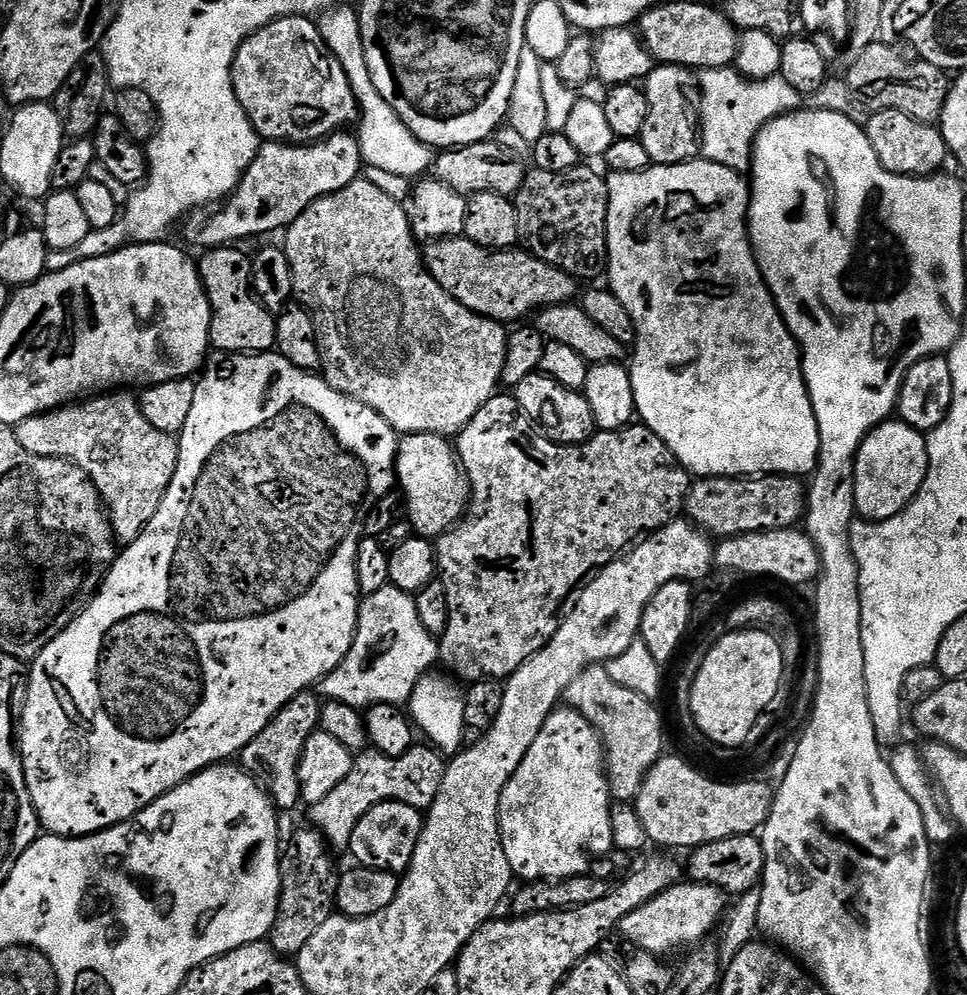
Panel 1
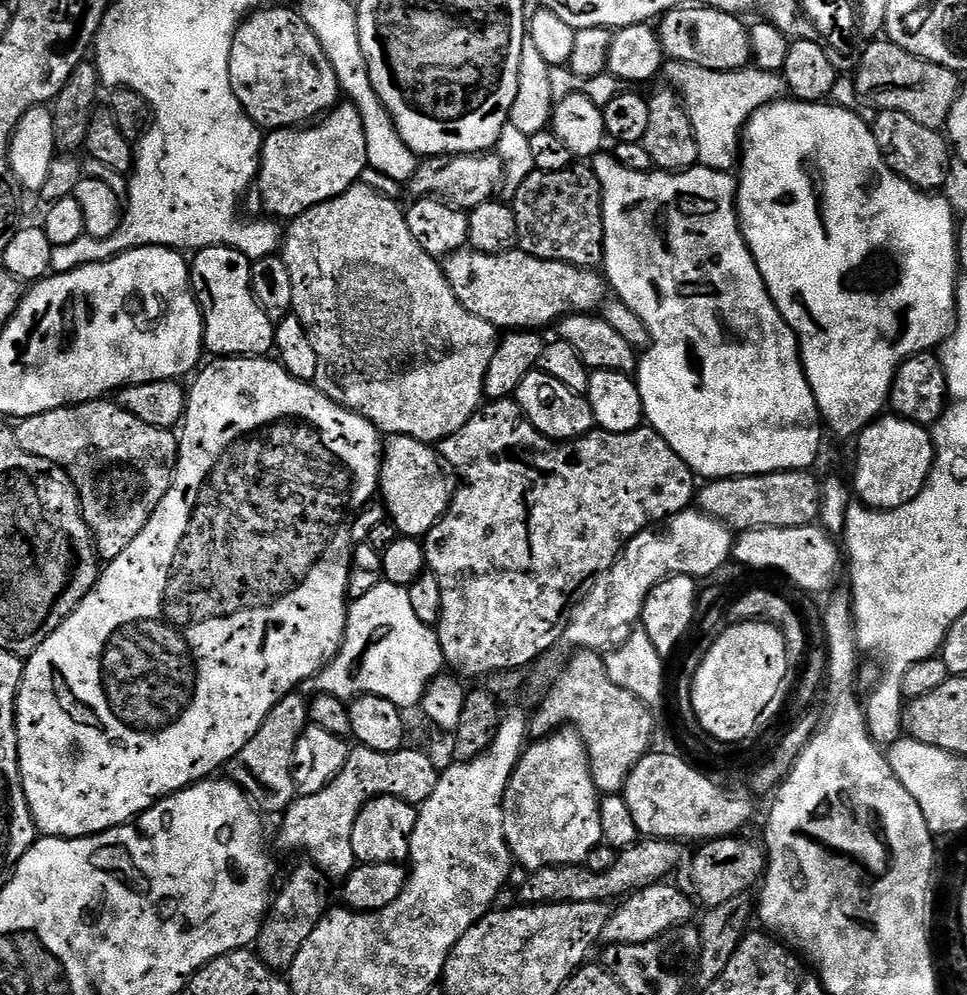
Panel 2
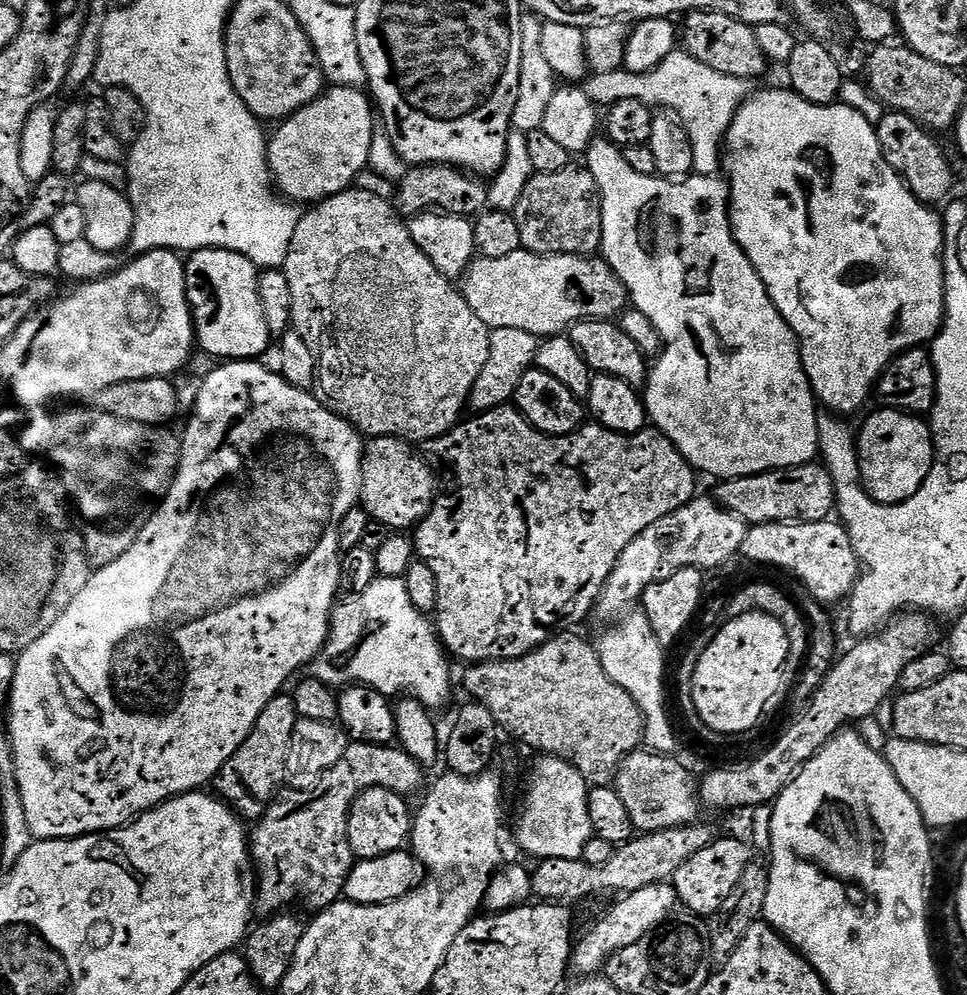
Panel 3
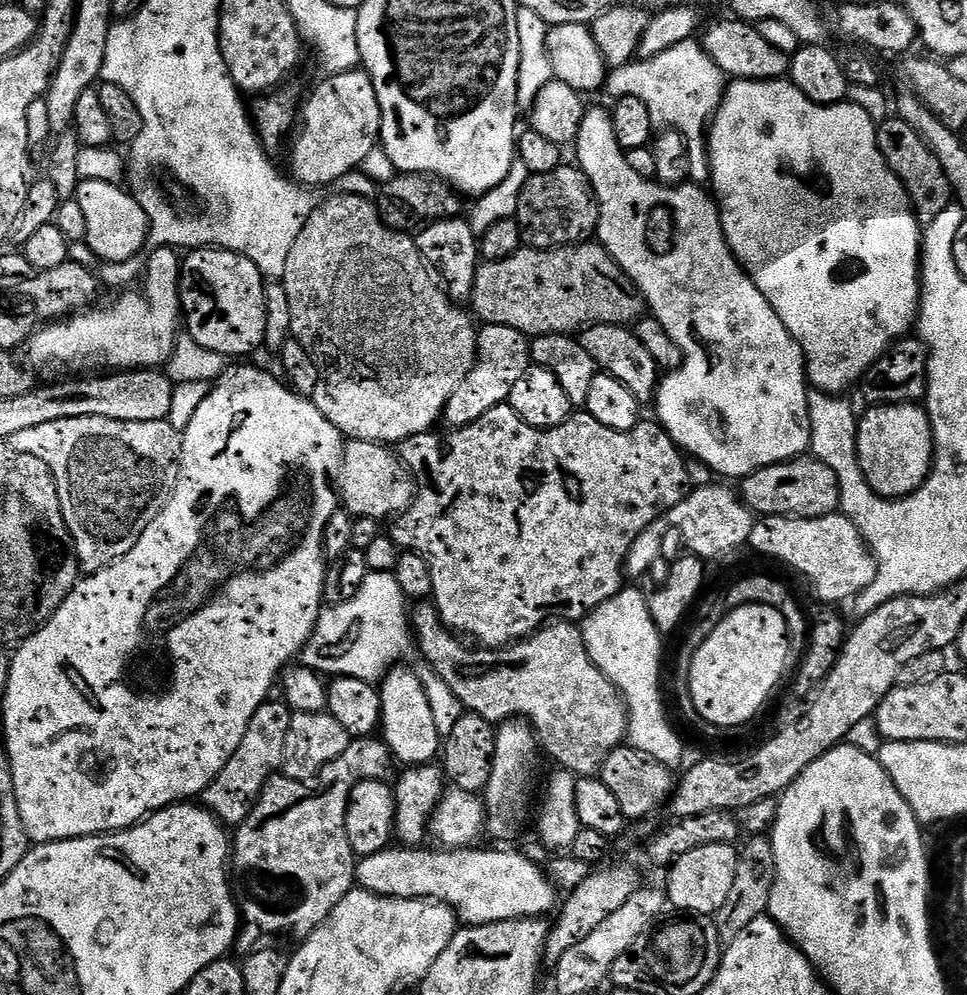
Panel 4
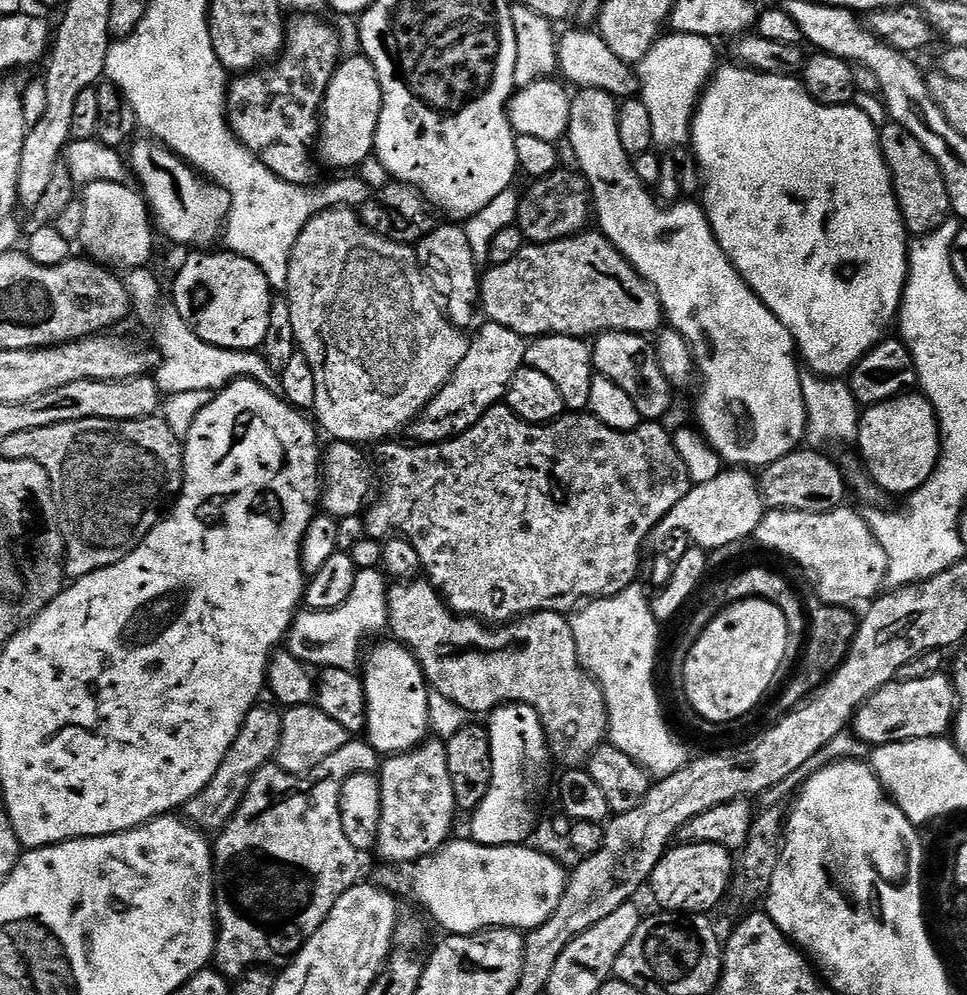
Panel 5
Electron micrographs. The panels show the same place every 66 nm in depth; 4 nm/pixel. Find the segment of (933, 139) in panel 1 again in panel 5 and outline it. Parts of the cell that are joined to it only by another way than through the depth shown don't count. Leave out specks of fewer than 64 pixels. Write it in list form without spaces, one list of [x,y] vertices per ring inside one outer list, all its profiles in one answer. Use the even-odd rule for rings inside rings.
[[[889,123],[880,133],[880,149],[892,175],[892,189],[896,191],[896,201],[904,219],[904,227],[912,234],[932,232],[950,216],[950,194],[946,194],[946,182],[942,170],[926,154],[922,142],[910,134],[901,124]]]

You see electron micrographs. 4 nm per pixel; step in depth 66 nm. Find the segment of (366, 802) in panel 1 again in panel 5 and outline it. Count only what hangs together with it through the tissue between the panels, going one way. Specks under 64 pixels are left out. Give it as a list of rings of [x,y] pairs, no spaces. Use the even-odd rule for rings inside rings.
[[[349,738],[342,750],[330,754],[312,771],[310,778],[290,774],[275,762],[266,764],[253,776],[232,821],[220,829],[214,840],[216,903],[222,925],[214,964],[225,976],[239,978],[250,968],[271,965],[272,956],[295,956],[326,922],[338,898],[361,879],[361,853],[350,846],[350,838],[342,831],[340,791],[346,778],[363,772],[375,773],[381,763],[380,753],[369,746],[367,739]]]

